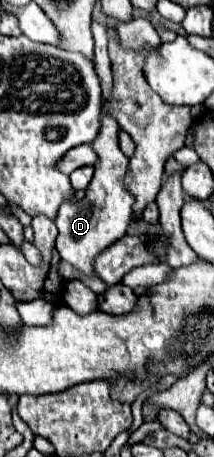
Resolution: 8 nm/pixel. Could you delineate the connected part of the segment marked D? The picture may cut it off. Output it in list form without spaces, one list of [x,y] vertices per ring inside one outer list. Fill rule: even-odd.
[[[98,21],[92,23],[92,33],[96,41],[96,73],[100,75],[100,87],[102,87],[102,109],[100,109],[100,135],[90,143],[90,147],[96,151],[96,165],[94,165],[94,177],[86,189],[86,197],[76,201],[76,203],[62,203],[58,217],[56,217],[56,227],[58,227],[58,239],[56,239],[56,251],[64,261],[74,265],[78,271],[84,275],[94,275],[92,273],[92,261],[96,255],[106,249],[108,245],[116,243],[120,237],[126,235],[130,223],[132,223],[132,205],[134,199],[128,193],[128,189],[122,185],[122,179],[128,171],[128,157],[120,151],[118,147],[118,133],[120,127],[112,115],[106,111],[106,103],[110,99],[110,89],[112,89],[112,71],[110,71],[110,57],[108,57],[108,33],[106,27],[100,25]]]

